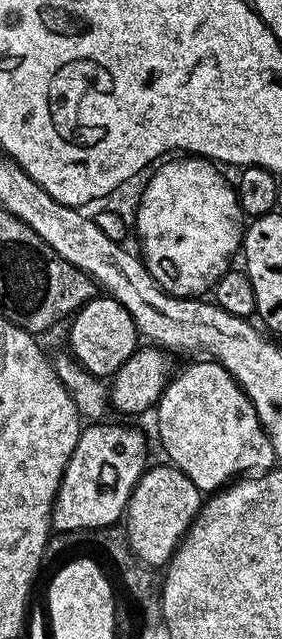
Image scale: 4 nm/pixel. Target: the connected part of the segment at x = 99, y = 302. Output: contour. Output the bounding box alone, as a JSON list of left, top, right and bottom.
[67,297,141,377]

